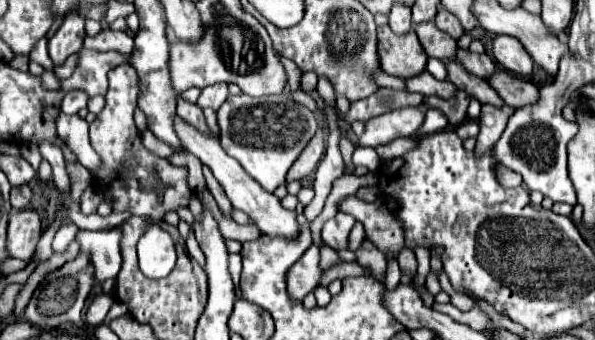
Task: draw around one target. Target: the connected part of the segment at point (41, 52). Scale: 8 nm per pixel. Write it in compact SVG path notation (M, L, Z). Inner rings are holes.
M44 38L44 40L38 40L38 44L36 44L36 52L30 52L30 60L34 60L34 62L38 62L40 66L44 66L46 70L52 70L52 60L50 60L50 56L48 56L48 48L46 48L46 44L48 44L48 38Z

